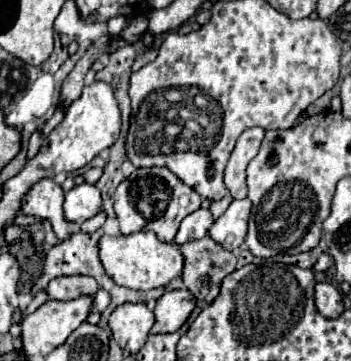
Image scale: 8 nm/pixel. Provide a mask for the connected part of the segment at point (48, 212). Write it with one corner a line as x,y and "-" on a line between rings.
42,179
34,183
30,191
22,197
20,211
24,215
48,219
52,223
58,241
66,241
70,237
70,231
62,213
62,203
64,203
62,187
52,179

